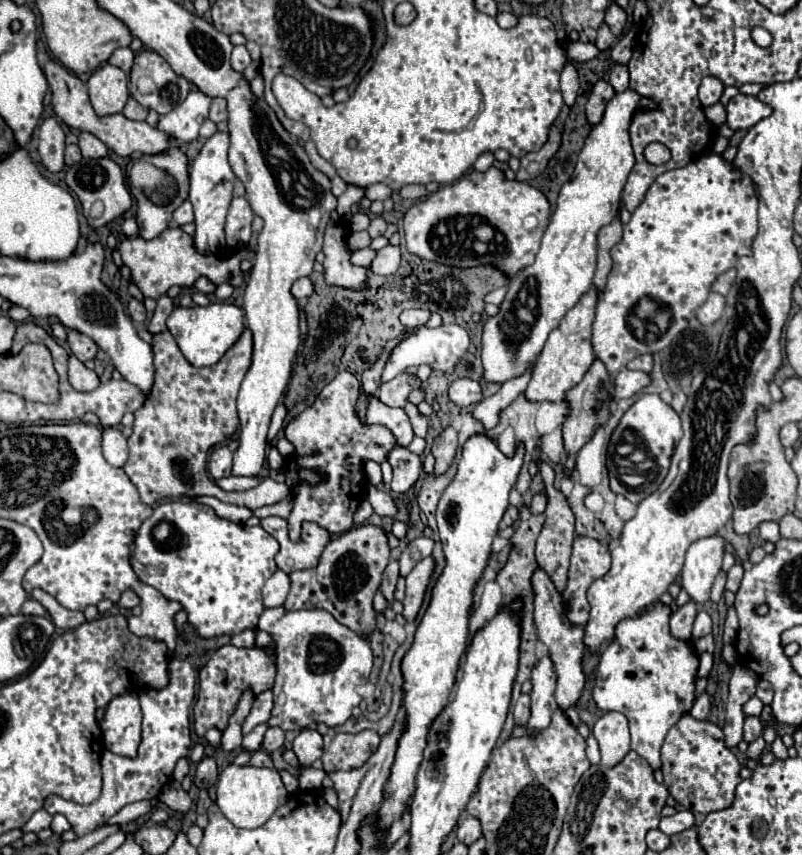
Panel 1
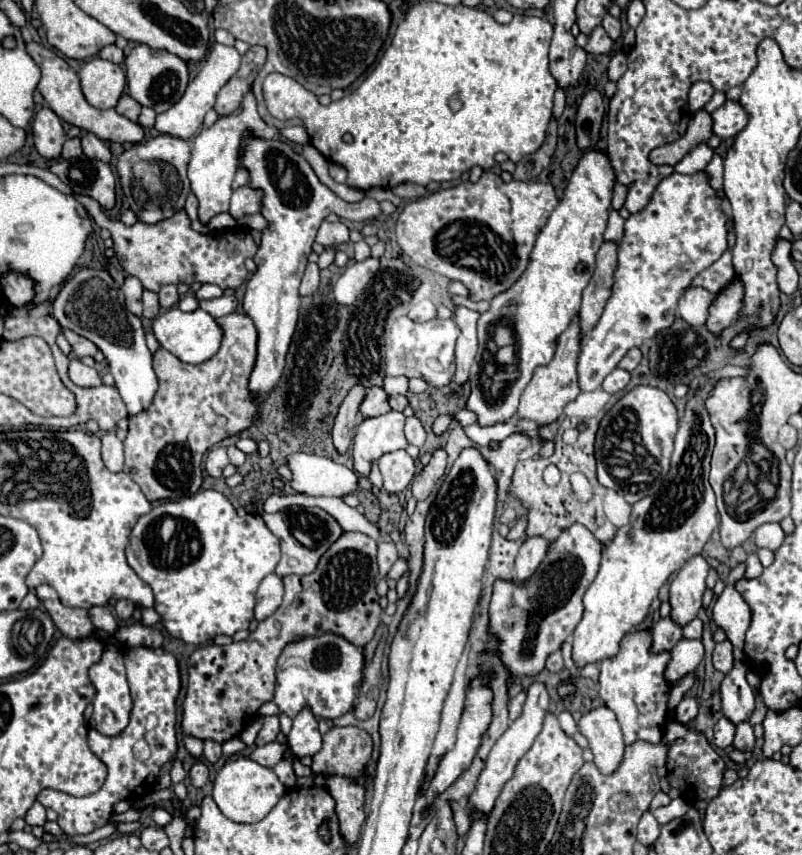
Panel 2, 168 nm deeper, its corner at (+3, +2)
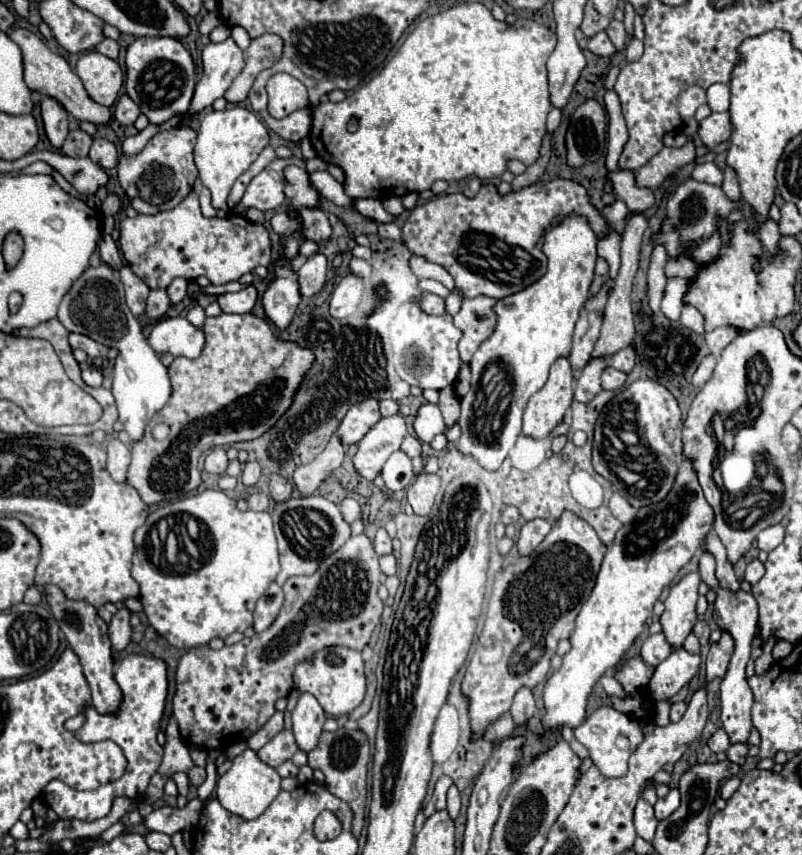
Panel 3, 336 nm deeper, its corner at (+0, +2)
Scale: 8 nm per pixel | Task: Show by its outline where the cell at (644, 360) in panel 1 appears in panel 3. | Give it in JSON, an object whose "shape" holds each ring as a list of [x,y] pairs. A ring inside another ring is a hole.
{"shape":[[[629,345],[621,351],[617,351],[613,357],[611,357],[611,365],[623,373],[631,373],[633,365],[635,365],[635,349]]]}

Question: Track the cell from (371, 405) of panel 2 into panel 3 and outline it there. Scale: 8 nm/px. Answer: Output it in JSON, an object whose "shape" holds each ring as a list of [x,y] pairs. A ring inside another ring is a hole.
{"shape":[[[369,397],[367,401],[361,401],[361,403],[355,403],[345,419],[341,421],[339,429],[337,429],[337,435],[341,437],[343,445],[353,445],[353,443],[359,443],[361,437],[381,419],[381,413],[379,413],[379,401]]]}

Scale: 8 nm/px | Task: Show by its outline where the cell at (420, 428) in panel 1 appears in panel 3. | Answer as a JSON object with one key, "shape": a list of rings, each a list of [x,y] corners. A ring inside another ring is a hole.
{"shape":[[[407,435],[401,445],[401,451],[405,451],[409,457],[421,455],[421,441],[417,439],[417,435]]]}

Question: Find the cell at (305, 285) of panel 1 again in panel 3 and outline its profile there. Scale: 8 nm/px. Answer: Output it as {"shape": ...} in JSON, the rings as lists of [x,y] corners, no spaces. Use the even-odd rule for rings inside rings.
{"shape":[[[315,253],[307,259],[307,263],[297,271],[299,275],[299,287],[301,287],[301,295],[311,297],[315,293],[321,291],[321,287],[325,285],[327,279],[328,261],[325,255]]]}

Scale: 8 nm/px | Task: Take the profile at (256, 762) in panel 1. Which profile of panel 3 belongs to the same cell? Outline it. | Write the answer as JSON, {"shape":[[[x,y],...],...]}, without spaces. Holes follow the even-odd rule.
{"shape":[[[283,729],[281,733],[277,733],[265,747],[261,747],[257,751],[259,759],[271,767],[279,767],[283,761],[291,759],[297,751],[297,743],[293,739],[293,733]]]}

